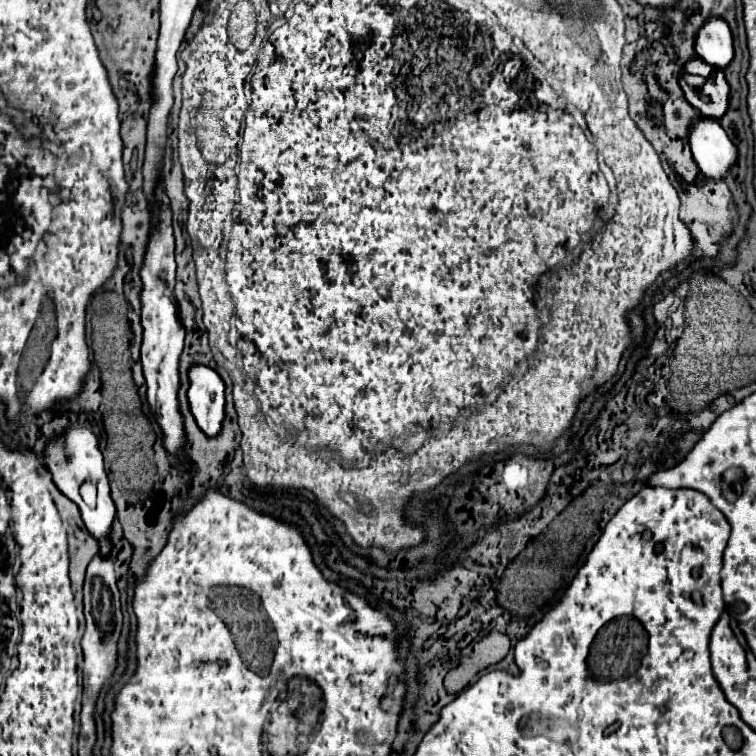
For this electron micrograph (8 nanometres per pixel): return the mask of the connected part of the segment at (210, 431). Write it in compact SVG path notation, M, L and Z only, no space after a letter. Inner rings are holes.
M193 364L189 368L189 406L199 428L207 436L217 436L225 416L225 384L221 376L203 364Z

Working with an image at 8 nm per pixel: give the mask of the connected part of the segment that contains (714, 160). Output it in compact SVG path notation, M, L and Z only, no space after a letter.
M699 116L693 120L689 126L689 146L707 178L723 178L737 162L737 148L715 118Z

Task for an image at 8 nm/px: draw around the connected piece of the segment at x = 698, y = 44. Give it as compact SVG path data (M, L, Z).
M709 18L695 36L695 52L711 66L725 68L733 60L733 36L723 18Z

